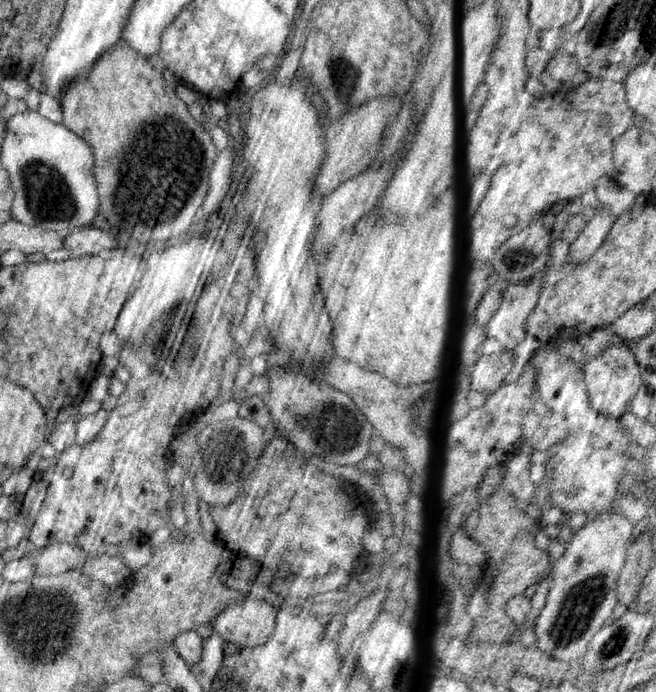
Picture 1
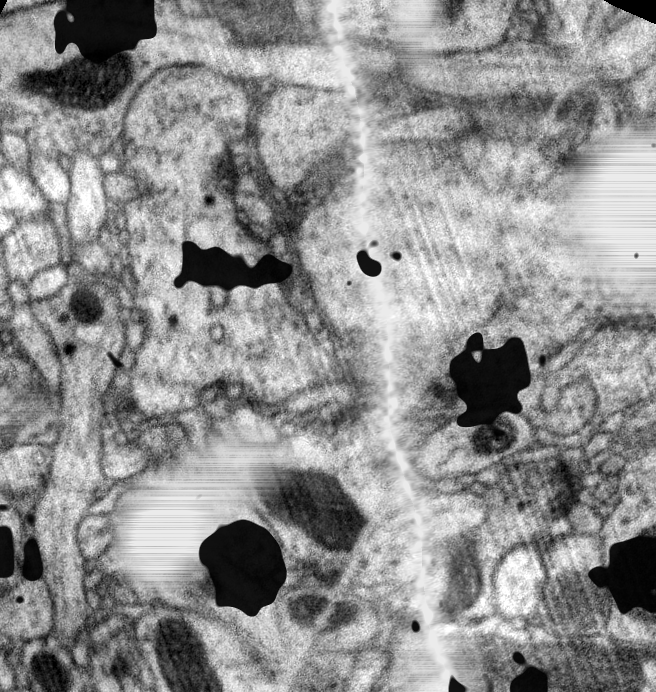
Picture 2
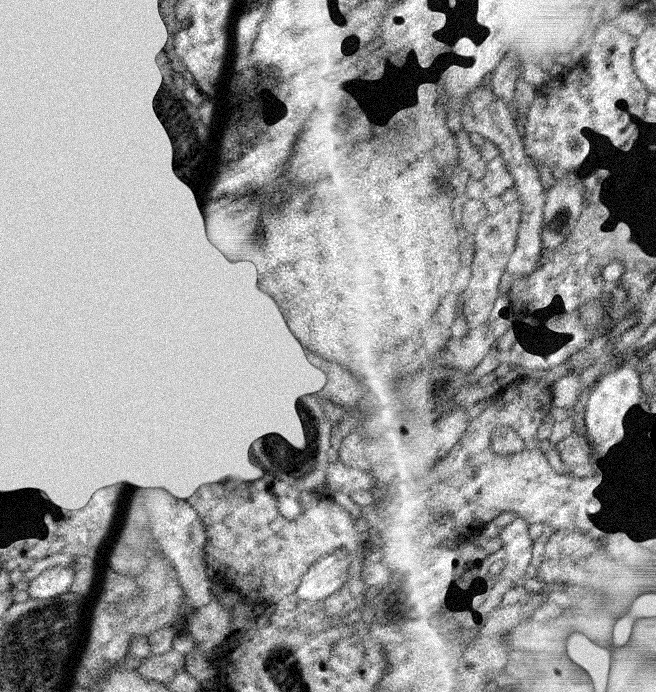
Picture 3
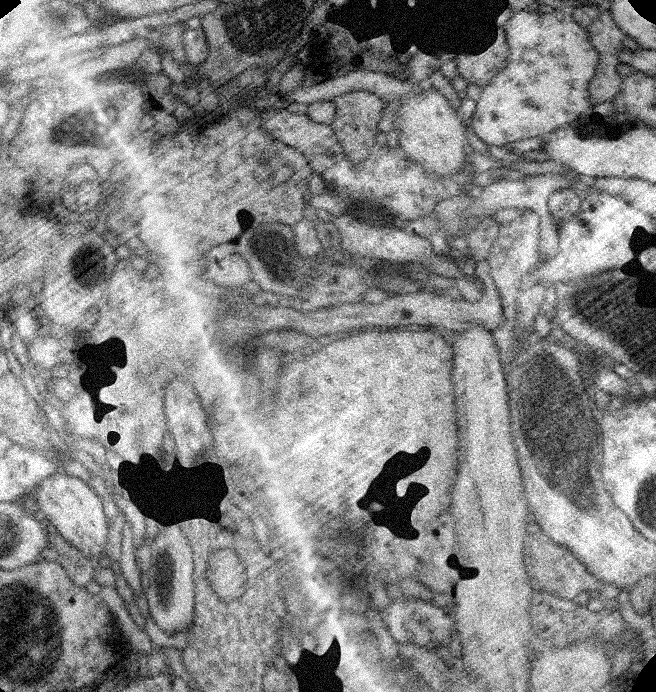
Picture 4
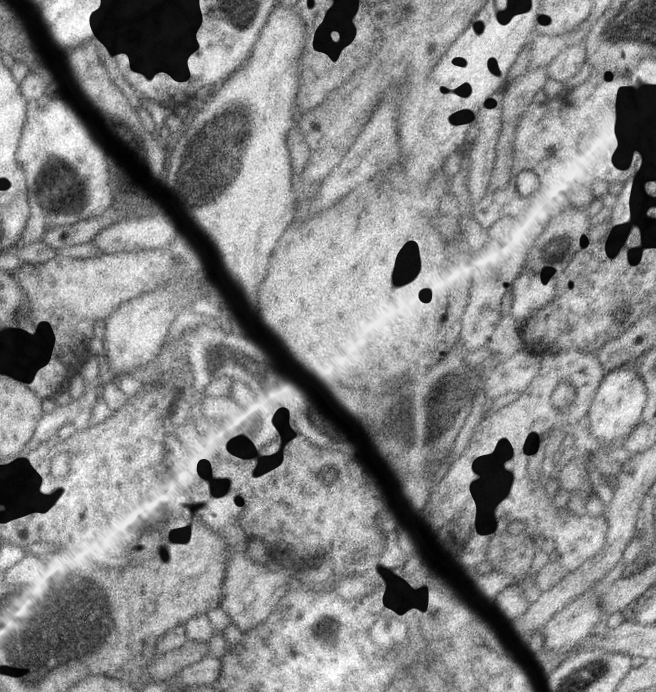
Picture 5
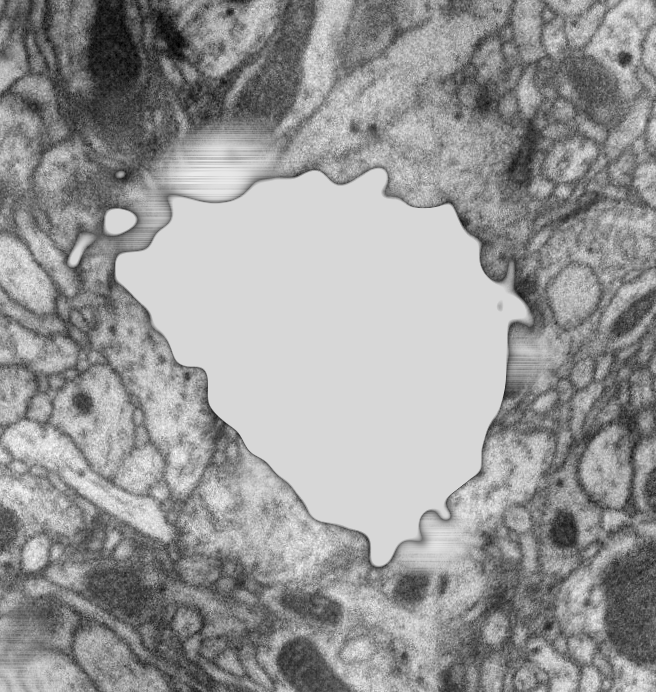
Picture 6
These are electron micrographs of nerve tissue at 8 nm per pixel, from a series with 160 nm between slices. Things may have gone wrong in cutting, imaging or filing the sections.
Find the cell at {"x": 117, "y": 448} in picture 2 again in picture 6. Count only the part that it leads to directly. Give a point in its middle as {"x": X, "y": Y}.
{"x": 32, "y": 443}

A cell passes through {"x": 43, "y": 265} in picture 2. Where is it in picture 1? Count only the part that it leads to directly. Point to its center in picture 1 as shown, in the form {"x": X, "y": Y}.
{"x": 15, "y": 421}

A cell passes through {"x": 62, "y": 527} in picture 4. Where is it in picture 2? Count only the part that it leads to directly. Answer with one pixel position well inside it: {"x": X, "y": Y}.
{"x": 520, "y": 580}

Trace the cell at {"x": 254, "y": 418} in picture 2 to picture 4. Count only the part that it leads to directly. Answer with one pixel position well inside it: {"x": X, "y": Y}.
{"x": 234, "y": 270}

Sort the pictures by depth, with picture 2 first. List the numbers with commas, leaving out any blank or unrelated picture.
2, 6, 4, 3, 5, 1

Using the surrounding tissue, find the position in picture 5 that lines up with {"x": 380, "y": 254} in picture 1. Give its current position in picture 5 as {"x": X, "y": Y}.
{"x": 327, "y": 278}

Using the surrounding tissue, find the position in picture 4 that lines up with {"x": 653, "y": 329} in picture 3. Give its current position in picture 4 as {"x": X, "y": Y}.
{"x": 128, "y": 618}

